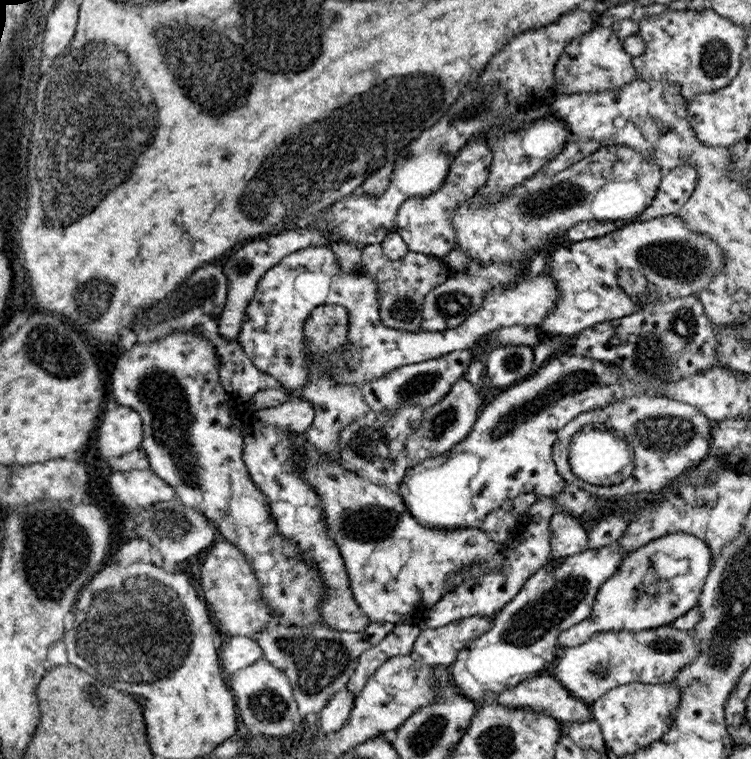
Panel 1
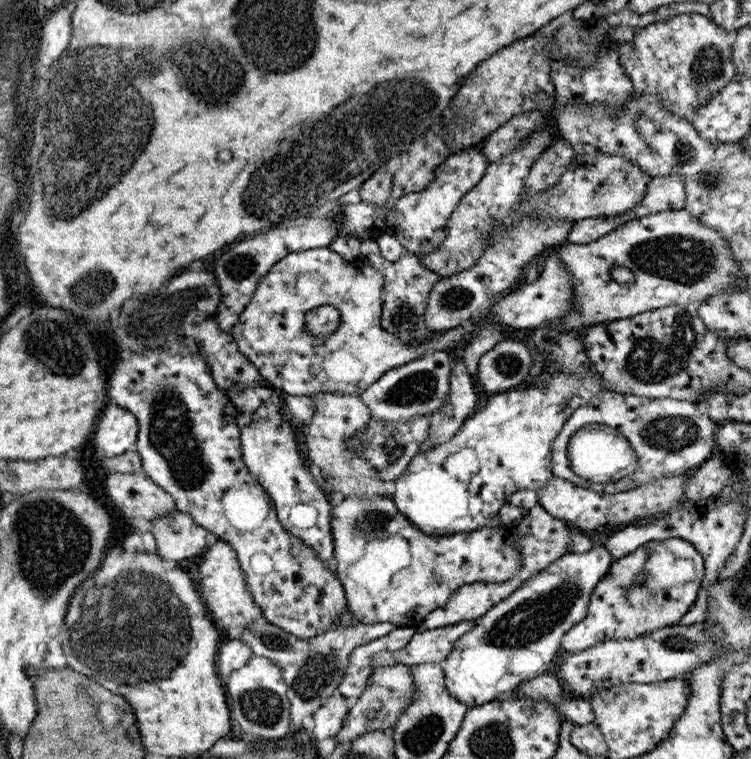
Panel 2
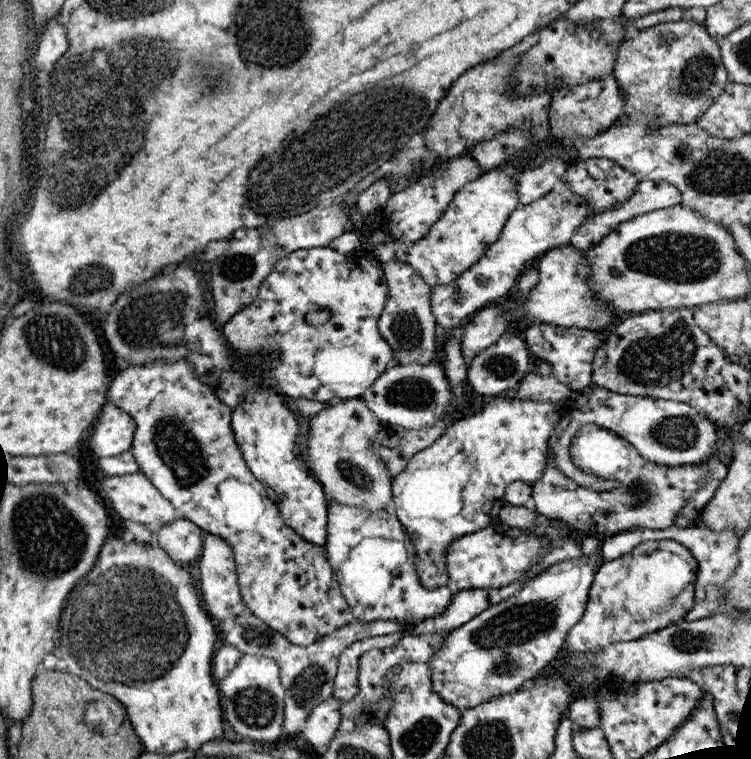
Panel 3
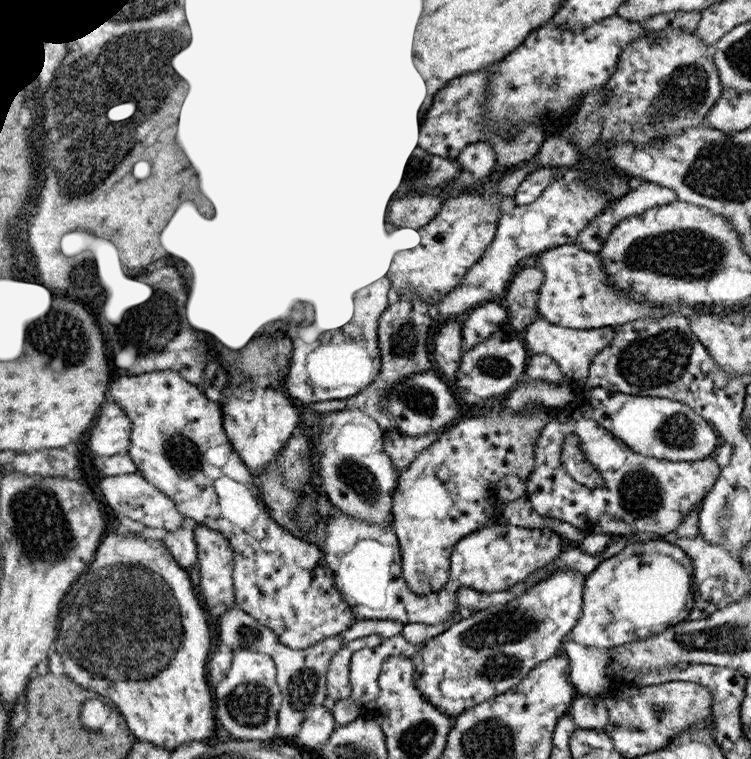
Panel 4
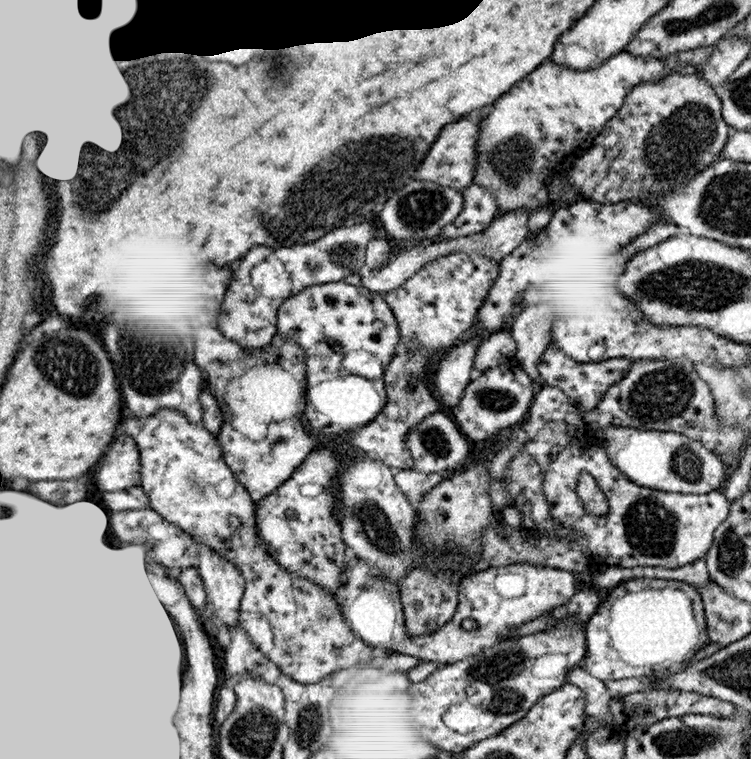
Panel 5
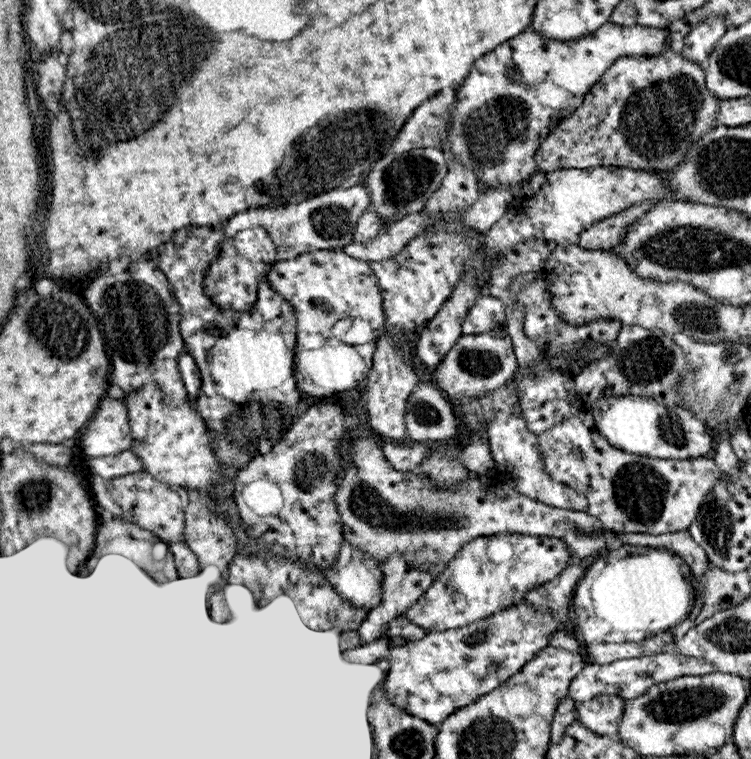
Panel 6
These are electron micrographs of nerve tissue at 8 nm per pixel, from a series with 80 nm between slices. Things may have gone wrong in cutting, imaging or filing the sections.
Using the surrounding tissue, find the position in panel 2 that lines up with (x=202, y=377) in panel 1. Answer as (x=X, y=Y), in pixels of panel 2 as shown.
(x=202, y=377)

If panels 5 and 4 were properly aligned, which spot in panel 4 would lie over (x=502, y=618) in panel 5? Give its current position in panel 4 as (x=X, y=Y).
(x=491, y=584)

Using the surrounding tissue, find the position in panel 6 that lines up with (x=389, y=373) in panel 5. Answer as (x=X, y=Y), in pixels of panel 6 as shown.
(x=378, y=339)

